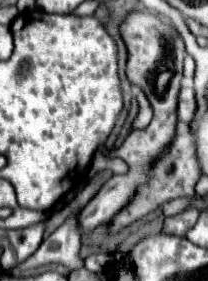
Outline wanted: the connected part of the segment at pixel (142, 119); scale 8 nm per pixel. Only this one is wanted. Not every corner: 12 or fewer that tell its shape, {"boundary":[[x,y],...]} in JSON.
{"boundary":[[135,90],[139,114],[131,130],[141,130],[151,122],[153,108],[141,90]]}

